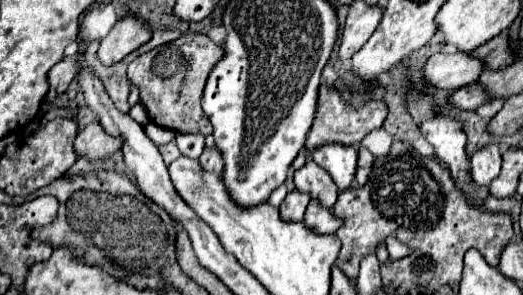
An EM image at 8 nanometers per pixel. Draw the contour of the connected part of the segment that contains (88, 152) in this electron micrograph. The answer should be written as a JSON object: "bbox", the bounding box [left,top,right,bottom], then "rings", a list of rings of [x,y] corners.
{"bbox":[74,122,122,160],"rings":[[[92,122],[86,128],[82,128],[76,136],[74,142],[74,150],[78,156],[86,156],[90,160],[96,158],[106,158],[110,154],[114,154],[118,148],[122,146],[122,140],[110,136],[100,122]]]}

